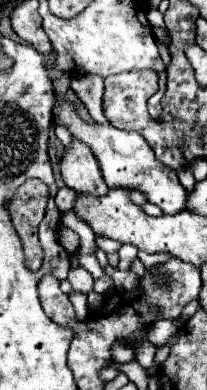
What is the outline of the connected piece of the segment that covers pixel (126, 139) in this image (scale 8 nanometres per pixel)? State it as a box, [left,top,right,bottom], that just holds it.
[54,102,188,214]

